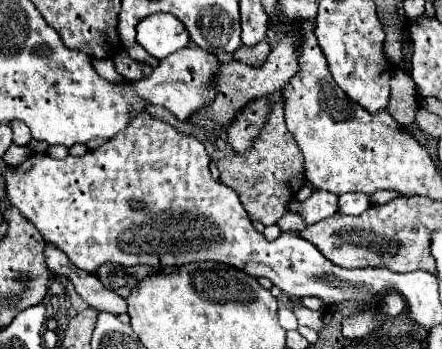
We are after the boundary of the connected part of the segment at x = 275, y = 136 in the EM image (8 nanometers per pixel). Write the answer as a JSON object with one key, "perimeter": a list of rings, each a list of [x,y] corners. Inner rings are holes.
{"perimeter":[[[270,98],[270,106],[272,114],[268,116],[260,138],[254,142],[254,148],[244,154],[232,154],[216,162],[222,184],[230,186],[238,194],[248,216],[262,222],[264,226],[276,224],[278,218],[286,212],[288,200],[292,200],[292,196],[296,196],[298,190],[304,186],[304,156],[300,154],[300,148],[296,146],[292,134],[286,130],[286,122],[282,116],[282,98]]]}

